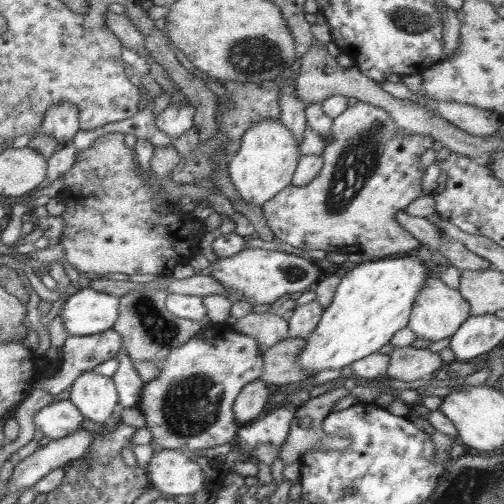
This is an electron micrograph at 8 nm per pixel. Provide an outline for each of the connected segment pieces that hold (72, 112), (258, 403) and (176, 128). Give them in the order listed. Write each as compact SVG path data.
M62 102L58 106L48 106L48 112L42 118L40 132L58 140L61 148L72 142L80 129L78 108Z
M261 379L254 380L242 387L240 394L234 400L234 416L243 425L258 418L260 412L264 412L264 406L268 402L267 383Z
M188 100L170 102L169 107L168 110L156 116L155 124L158 130L170 135L170 138L176 139L192 128L196 108Z

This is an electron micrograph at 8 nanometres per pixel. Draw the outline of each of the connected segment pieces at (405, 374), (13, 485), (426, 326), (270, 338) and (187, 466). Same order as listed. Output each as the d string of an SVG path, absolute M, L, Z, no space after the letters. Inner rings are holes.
M412 345L394 348L388 355L390 360L386 377L404 382L436 373L444 364L438 353Z
M80 427L78 431L64 438L49 439L44 446L30 456L18 461L7 484L4 497L14 494L23 486L34 486L51 470L61 468L70 460L81 459L90 451L94 432Z
M430 276L418 297L415 299L408 324L408 328L416 334L418 339L438 342L438 340L450 338L471 316L470 304L462 297L460 291L446 286L439 278Z
M251 312L242 318L230 316L224 324L232 326L240 334L256 339L264 348L274 346L289 336L288 321L274 314Z
M156 450L145 470L150 487L160 490L169 498L180 500L184 495L194 495L203 490L204 472L183 451Z

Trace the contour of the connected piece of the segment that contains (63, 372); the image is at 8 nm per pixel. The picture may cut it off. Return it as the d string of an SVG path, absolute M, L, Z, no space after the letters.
M113 328L97 335L88 336L72 336L68 335L63 346L63 364L61 365L60 371L56 373L53 377L44 377L44 372L40 371L37 374L37 378L34 380L34 384L31 389L38 388L38 390L44 390L46 394L55 397L68 390L72 386L72 382L76 380L76 377L85 371L91 370L98 364L111 359L117 358L117 354L123 350L123 342L120 333L116 332Z

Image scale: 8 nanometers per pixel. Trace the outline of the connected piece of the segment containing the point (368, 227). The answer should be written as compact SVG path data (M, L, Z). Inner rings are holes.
M360 101L332 119L332 135L334 138L325 144L323 166L318 176L307 186L288 186L261 207L270 231L292 247L306 251L322 250L327 254L344 253L348 256L356 253L369 260L416 252L420 242L399 226L394 214L423 195L421 176L424 171L420 169L420 155L435 144L433 138L413 133L402 136L386 110Z

